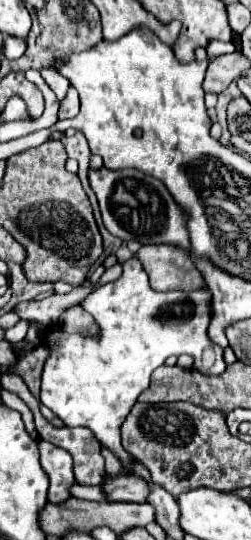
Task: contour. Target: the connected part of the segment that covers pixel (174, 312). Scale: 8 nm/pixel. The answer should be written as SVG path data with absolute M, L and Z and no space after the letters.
M129 258L123 264L123 274L97 290L93 290L83 302L83 310L89 312L99 326L99 334L68 334L60 331L58 325L50 328L43 344L49 348L49 358L45 360L43 368L43 382L41 382L41 402L57 414L65 426L85 426L89 428L97 440L111 448L123 462L125 468L131 466L131 456L121 446L119 428L131 408L137 402L137 396L149 388L149 376L155 368L163 366L169 356L191 354L195 358L195 368L201 374L217 376L225 372L227 364L223 360L223 348L215 346L207 336L207 326L211 320L211 292L197 290L197 292L155 292L149 288L149 278L145 268L137 258Z

